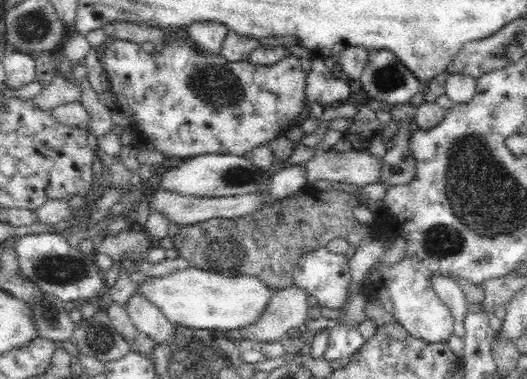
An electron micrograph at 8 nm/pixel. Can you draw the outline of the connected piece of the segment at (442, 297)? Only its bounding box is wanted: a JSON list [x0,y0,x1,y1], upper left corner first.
[429,276,469,338]

